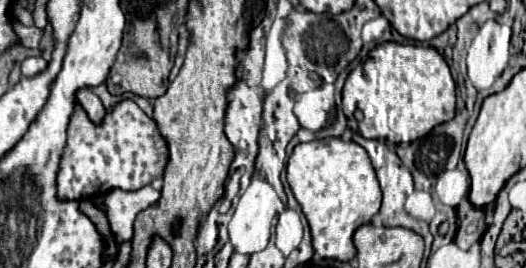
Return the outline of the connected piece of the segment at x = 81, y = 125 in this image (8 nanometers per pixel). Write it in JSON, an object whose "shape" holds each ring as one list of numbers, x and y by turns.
{"shape":[[131,98,117,102,99,124,91,122,81,104,75,106,75,112,67,128,67,144,61,154,61,164,57,172,57,198,59,200,91,200,93,196,105,196,113,188,121,190,139,190,151,184,155,178,163,176,165,164,169,160,169,148,161,136,157,122,147,116]]}

